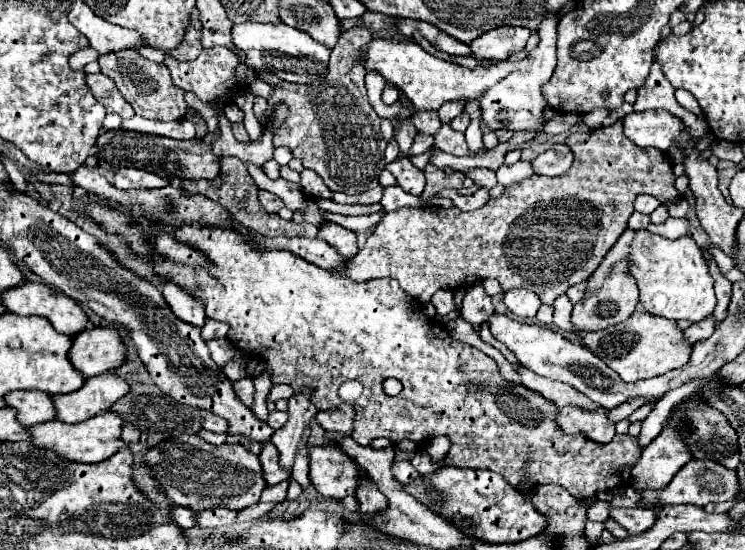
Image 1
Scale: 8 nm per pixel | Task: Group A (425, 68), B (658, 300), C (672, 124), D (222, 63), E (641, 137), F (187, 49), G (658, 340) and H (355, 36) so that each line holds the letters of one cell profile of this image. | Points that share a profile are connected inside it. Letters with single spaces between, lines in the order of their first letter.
A
B
C E
D
F
G
H

